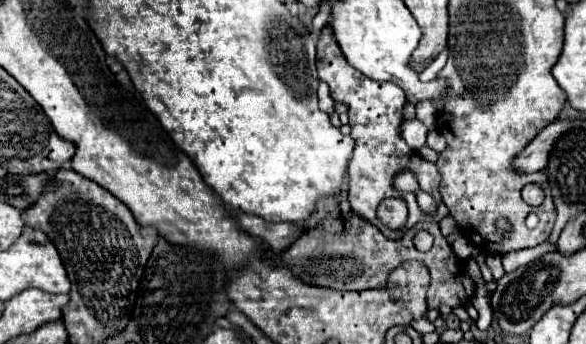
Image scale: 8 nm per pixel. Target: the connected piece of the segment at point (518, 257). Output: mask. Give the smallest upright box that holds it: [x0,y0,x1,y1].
[502,244,556,272]

